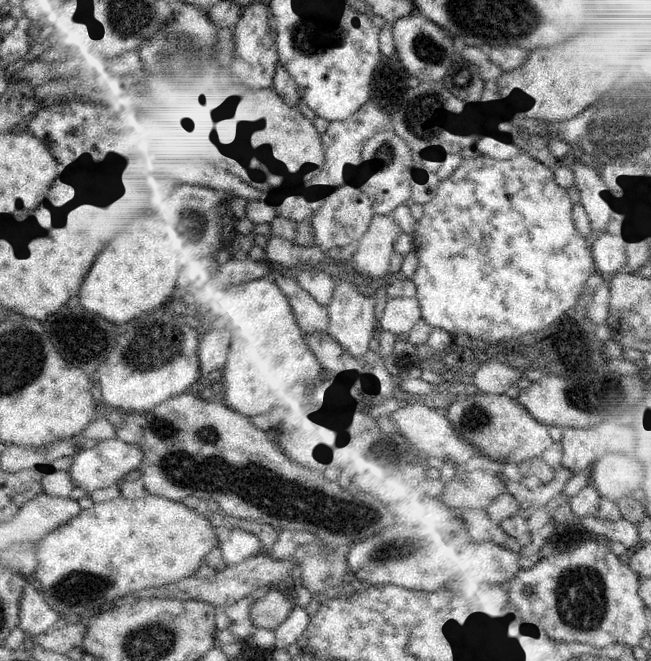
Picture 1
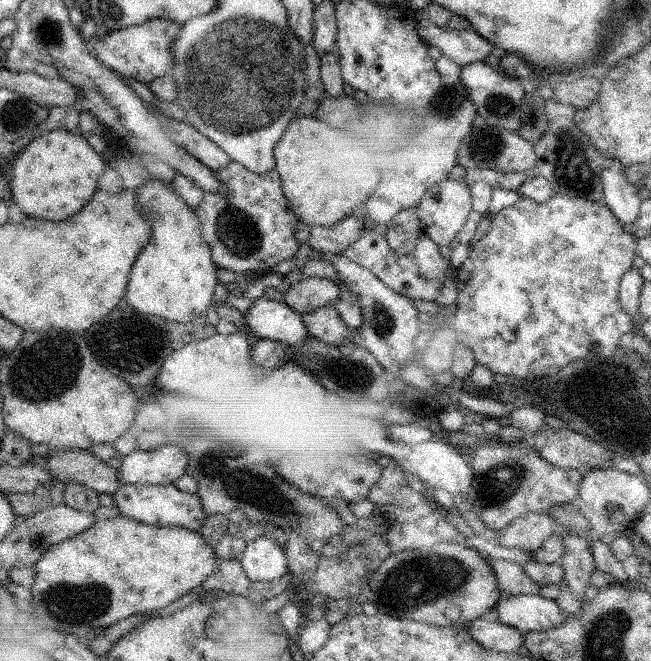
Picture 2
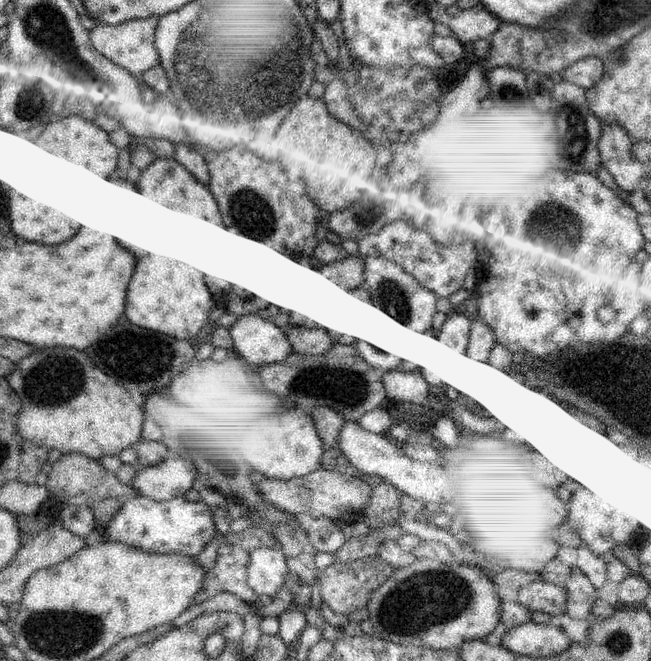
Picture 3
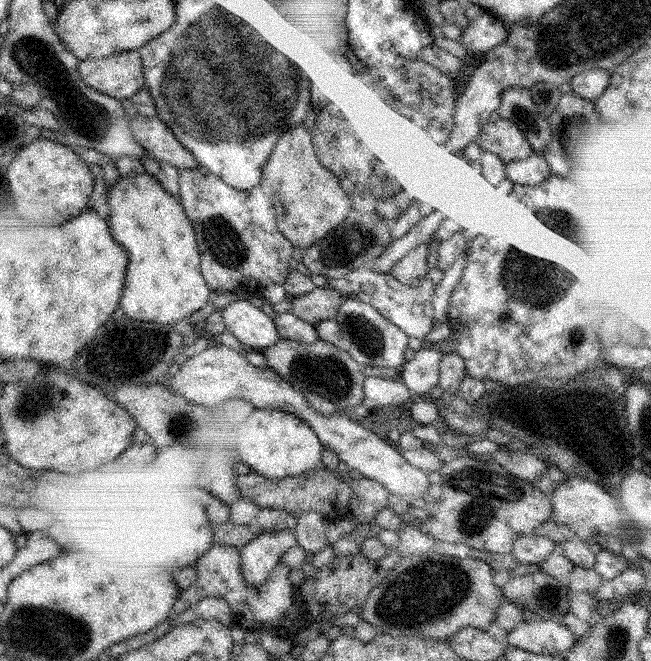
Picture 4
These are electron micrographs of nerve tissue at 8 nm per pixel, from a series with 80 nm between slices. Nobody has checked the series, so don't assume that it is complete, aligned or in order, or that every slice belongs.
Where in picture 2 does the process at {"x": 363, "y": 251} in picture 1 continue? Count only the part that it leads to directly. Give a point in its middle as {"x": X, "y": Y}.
{"x": 434, "y": 267}

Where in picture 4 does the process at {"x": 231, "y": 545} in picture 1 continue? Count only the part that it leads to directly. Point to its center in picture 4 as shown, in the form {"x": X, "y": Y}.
{"x": 259, "y": 557}

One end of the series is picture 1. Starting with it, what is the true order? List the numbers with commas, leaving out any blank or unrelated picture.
1, 2, 3, 4

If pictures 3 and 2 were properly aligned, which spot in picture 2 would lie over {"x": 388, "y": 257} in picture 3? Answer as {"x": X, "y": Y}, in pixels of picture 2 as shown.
{"x": 372, "y": 270}

